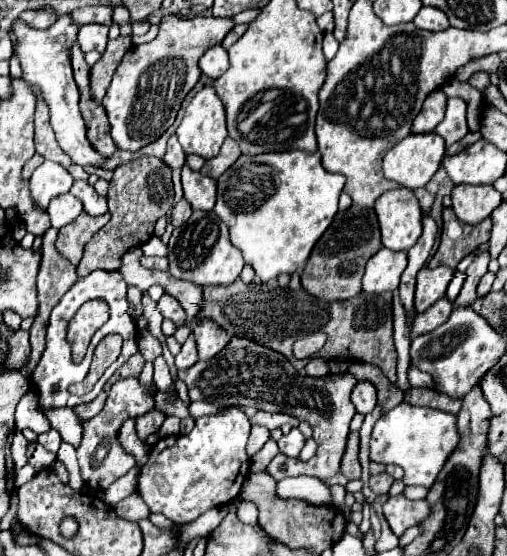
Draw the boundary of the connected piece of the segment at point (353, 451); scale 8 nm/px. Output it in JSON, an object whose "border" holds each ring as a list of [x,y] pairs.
{"border":[[[351,432],[347,440],[347,450],[341,460],[341,474],[347,480],[361,478],[361,464],[359,464],[359,432]]]}

